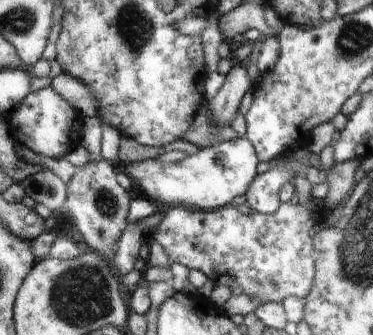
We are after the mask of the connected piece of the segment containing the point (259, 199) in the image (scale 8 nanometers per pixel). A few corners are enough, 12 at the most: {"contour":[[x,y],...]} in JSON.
{"contour":[[299,161],[257,174],[246,202],[254,213],[274,214],[280,189],[304,174],[312,186],[324,170]]}

